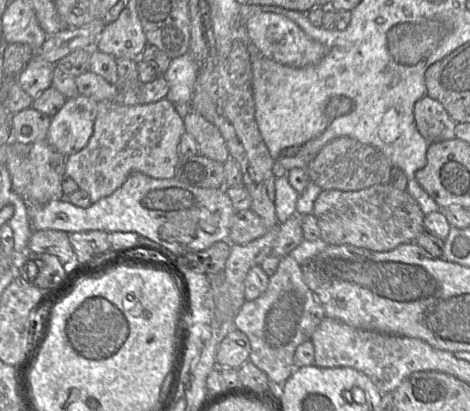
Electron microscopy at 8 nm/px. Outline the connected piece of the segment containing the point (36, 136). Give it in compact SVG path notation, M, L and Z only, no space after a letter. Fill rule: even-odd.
M29 107L11 117L12 140L25 145L45 140L52 117Z

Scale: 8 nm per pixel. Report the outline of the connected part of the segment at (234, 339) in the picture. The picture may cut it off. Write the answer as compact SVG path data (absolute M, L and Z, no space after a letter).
M233 327L227 336L220 342L216 353L218 368L239 368L249 361L250 341L240 330Z

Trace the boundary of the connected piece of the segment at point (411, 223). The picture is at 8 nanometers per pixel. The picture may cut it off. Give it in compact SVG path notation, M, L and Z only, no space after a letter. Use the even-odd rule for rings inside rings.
M390 183L357 191L322 190L313 208L321 238L328 245L351 245L386 252L401 244L414 243L424 230L424 214L417 201Z

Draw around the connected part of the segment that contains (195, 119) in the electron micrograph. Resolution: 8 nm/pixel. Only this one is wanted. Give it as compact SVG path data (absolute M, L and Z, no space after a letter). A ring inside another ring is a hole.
M194 110L184 117L186 132L196 140L199 154L224 163L230 158L229 150L219 129Z

